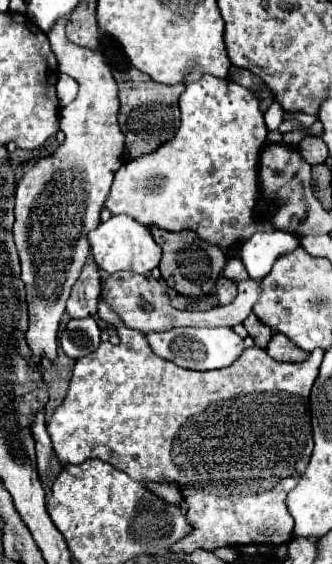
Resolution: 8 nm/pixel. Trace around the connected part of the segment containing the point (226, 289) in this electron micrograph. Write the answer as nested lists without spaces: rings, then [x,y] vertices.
[[[219,277],[217,279],[217,299],[219,299],[219,305],[227,305],[235,299],[235,293],[237,293],[237,283],[235,281],[229,281],[227,277]]]

